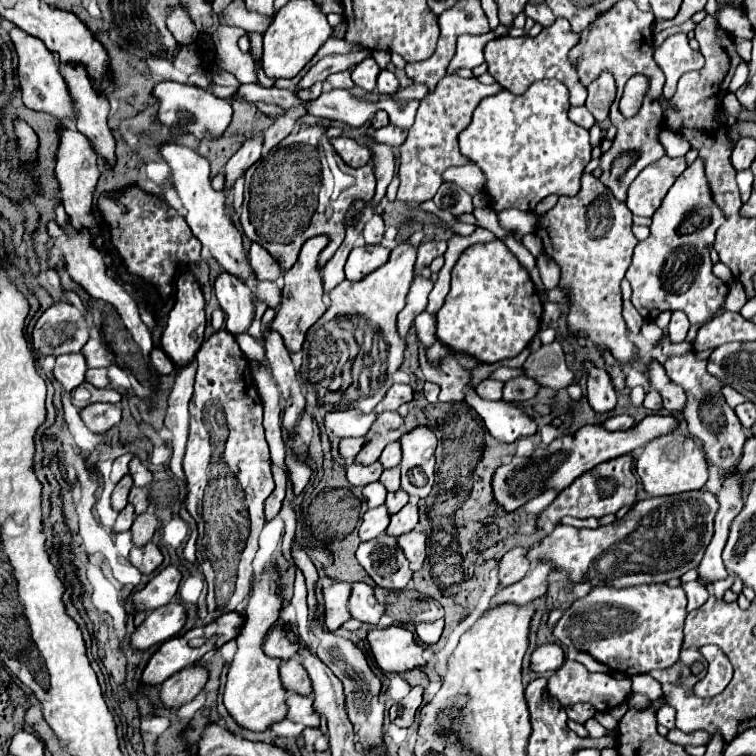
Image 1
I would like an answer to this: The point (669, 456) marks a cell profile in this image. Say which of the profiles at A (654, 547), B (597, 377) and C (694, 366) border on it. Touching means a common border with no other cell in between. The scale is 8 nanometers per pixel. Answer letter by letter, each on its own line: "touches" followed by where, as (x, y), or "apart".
A: touches (676, 493)
B: apart
C: touches (702, 448)

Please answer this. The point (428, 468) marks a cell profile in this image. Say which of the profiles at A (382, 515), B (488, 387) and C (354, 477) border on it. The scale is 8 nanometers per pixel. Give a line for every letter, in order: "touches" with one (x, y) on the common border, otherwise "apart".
A: apart
B: apart
C: apart

